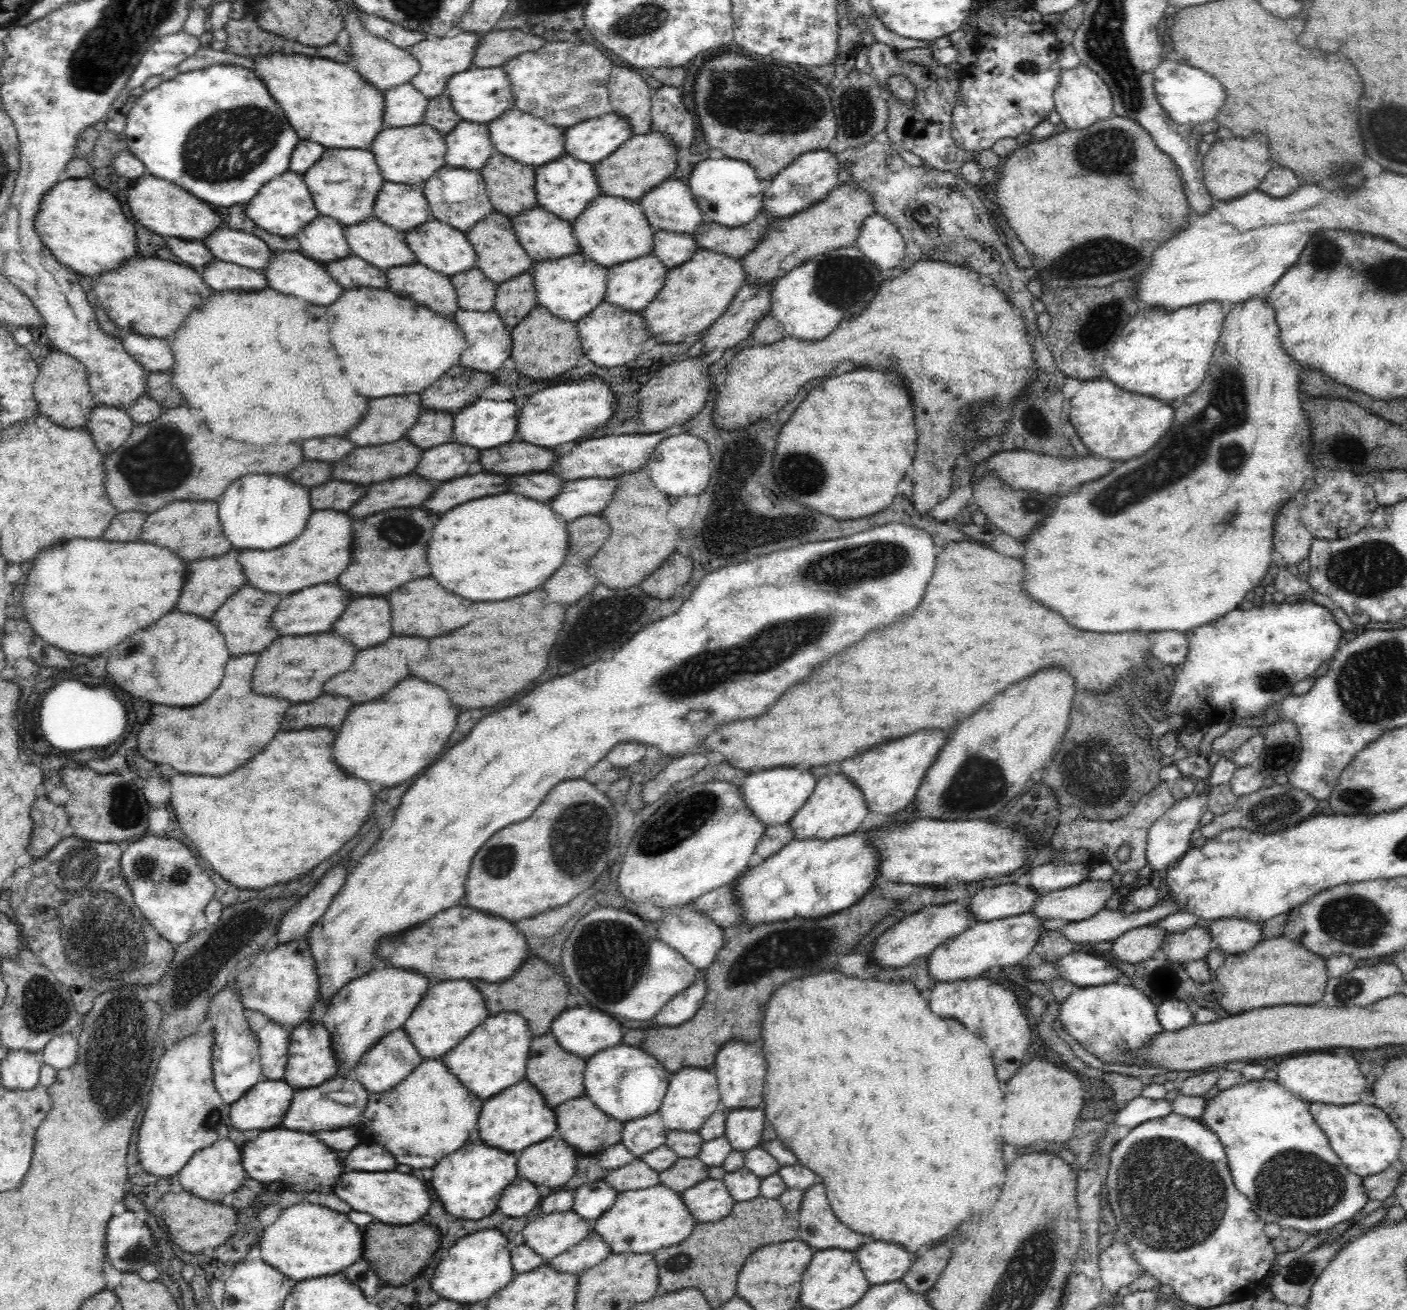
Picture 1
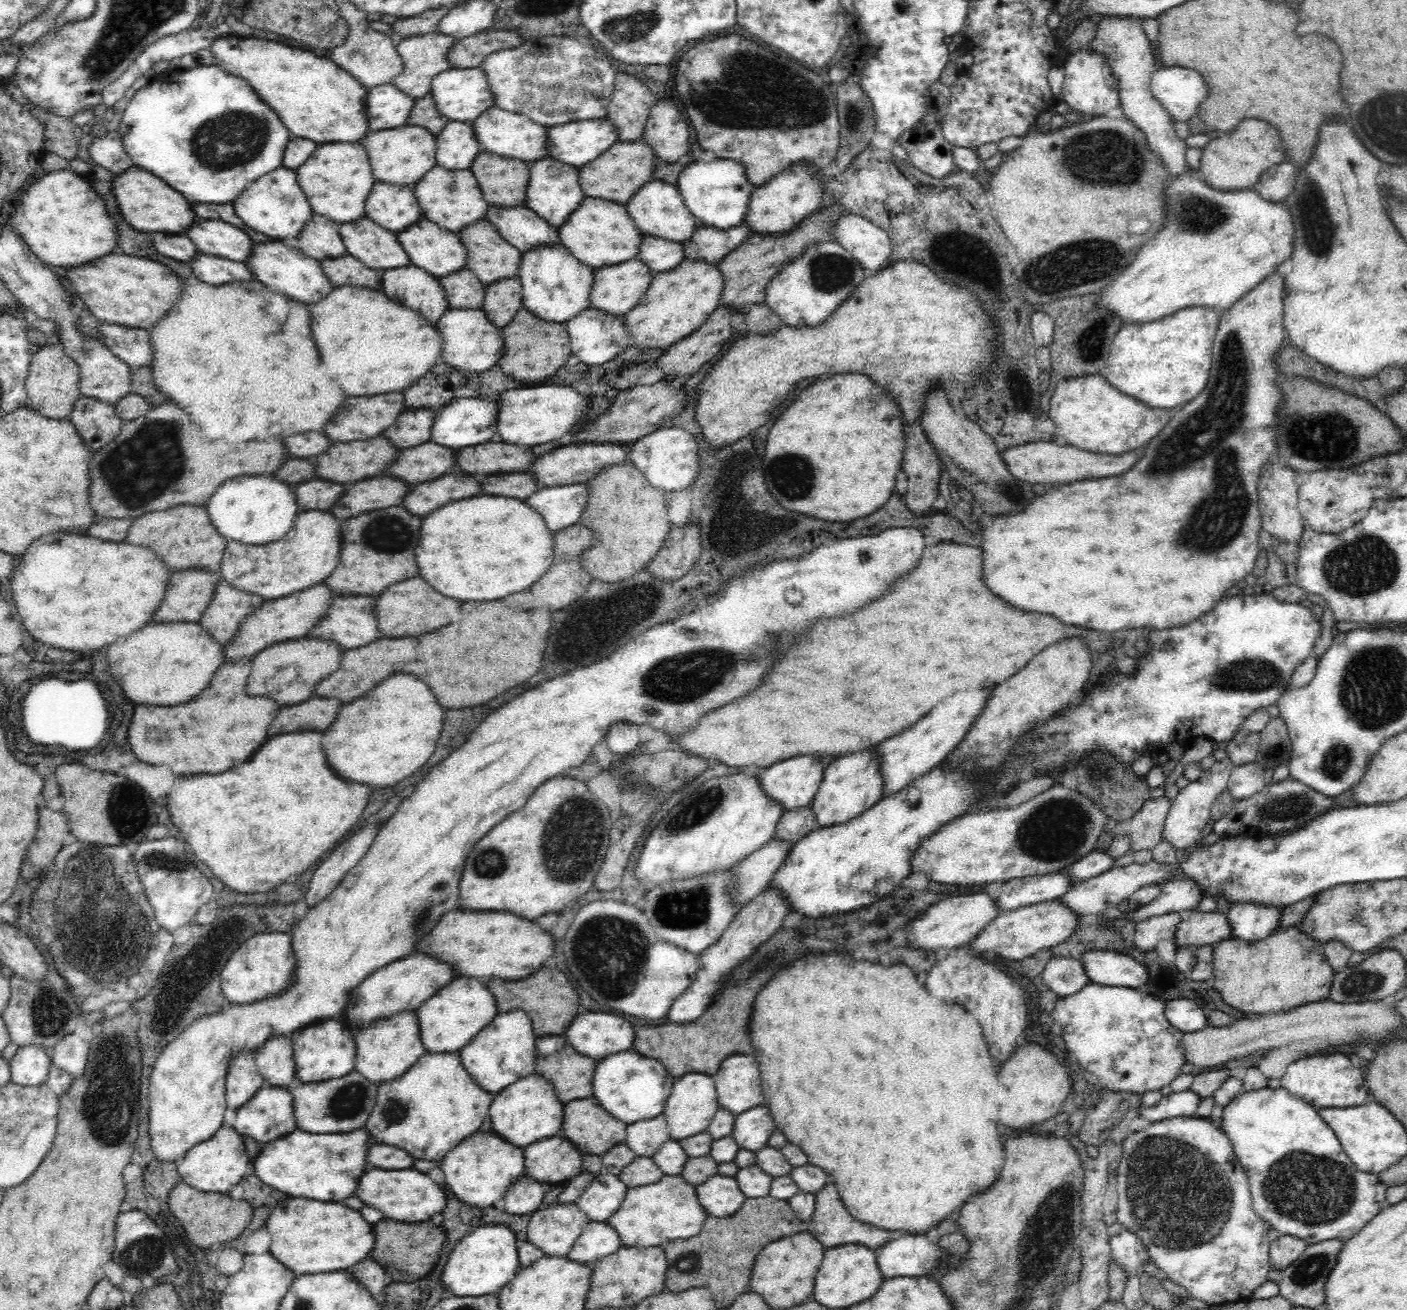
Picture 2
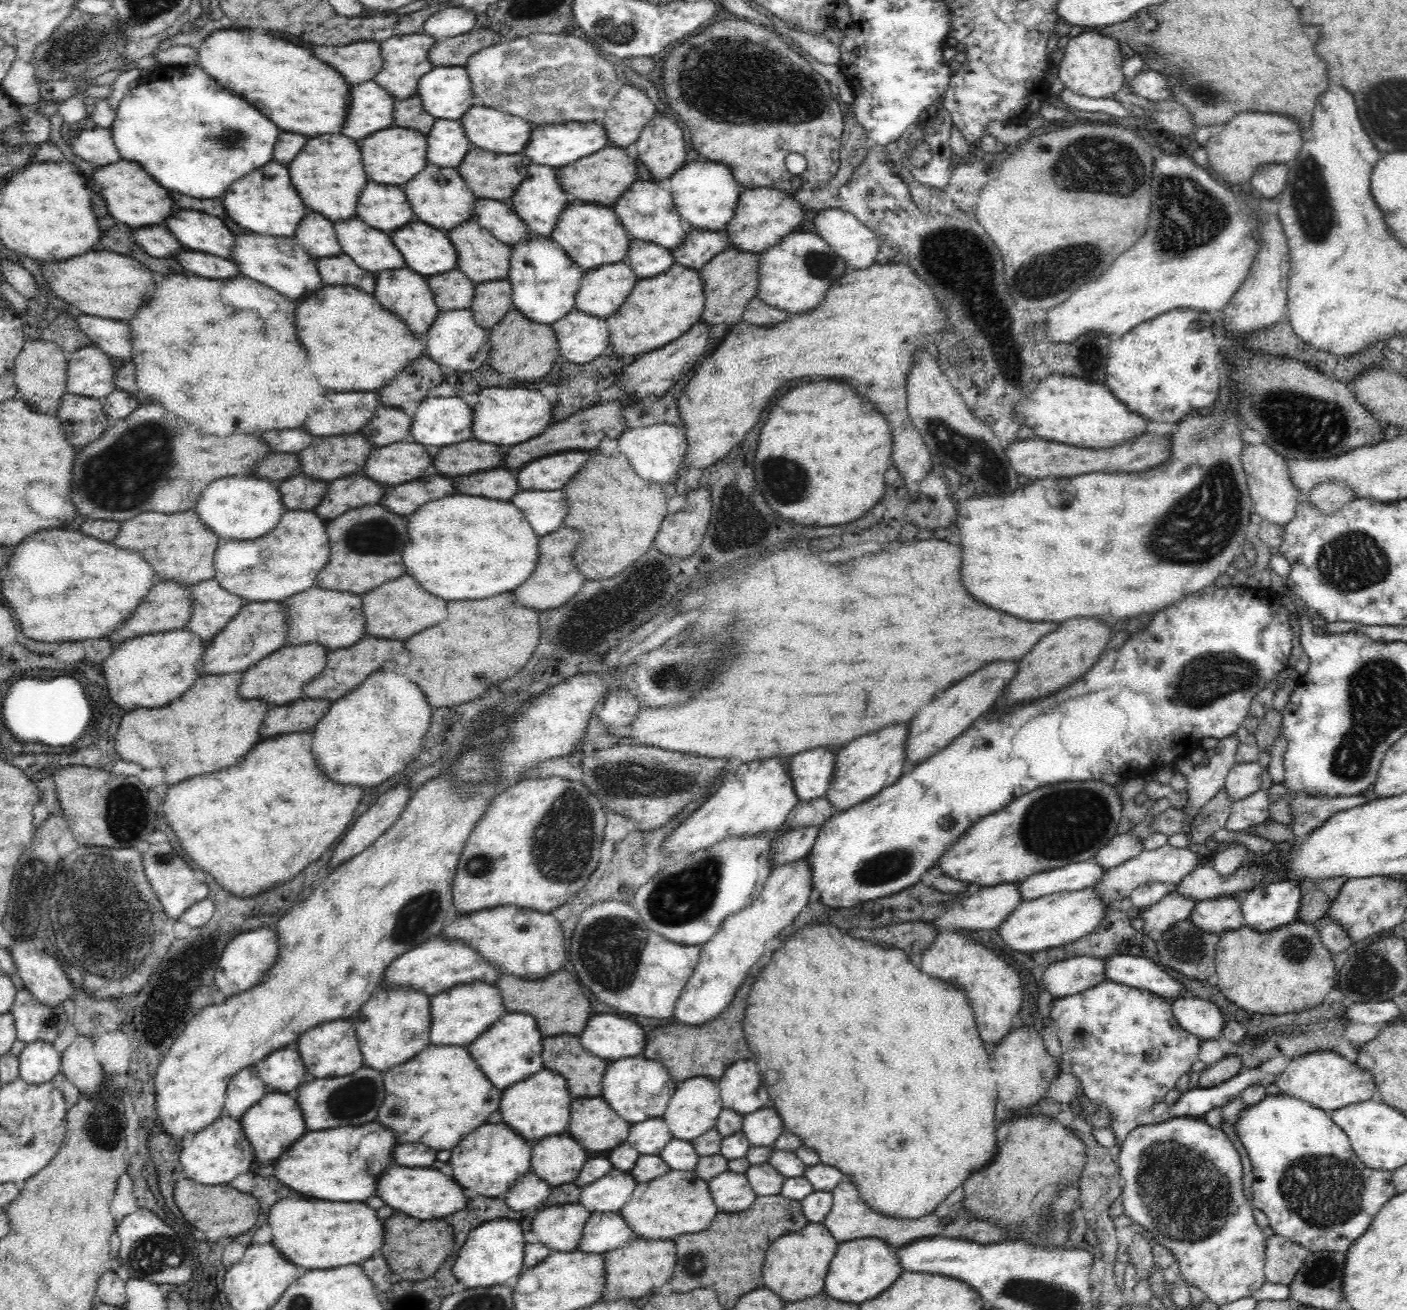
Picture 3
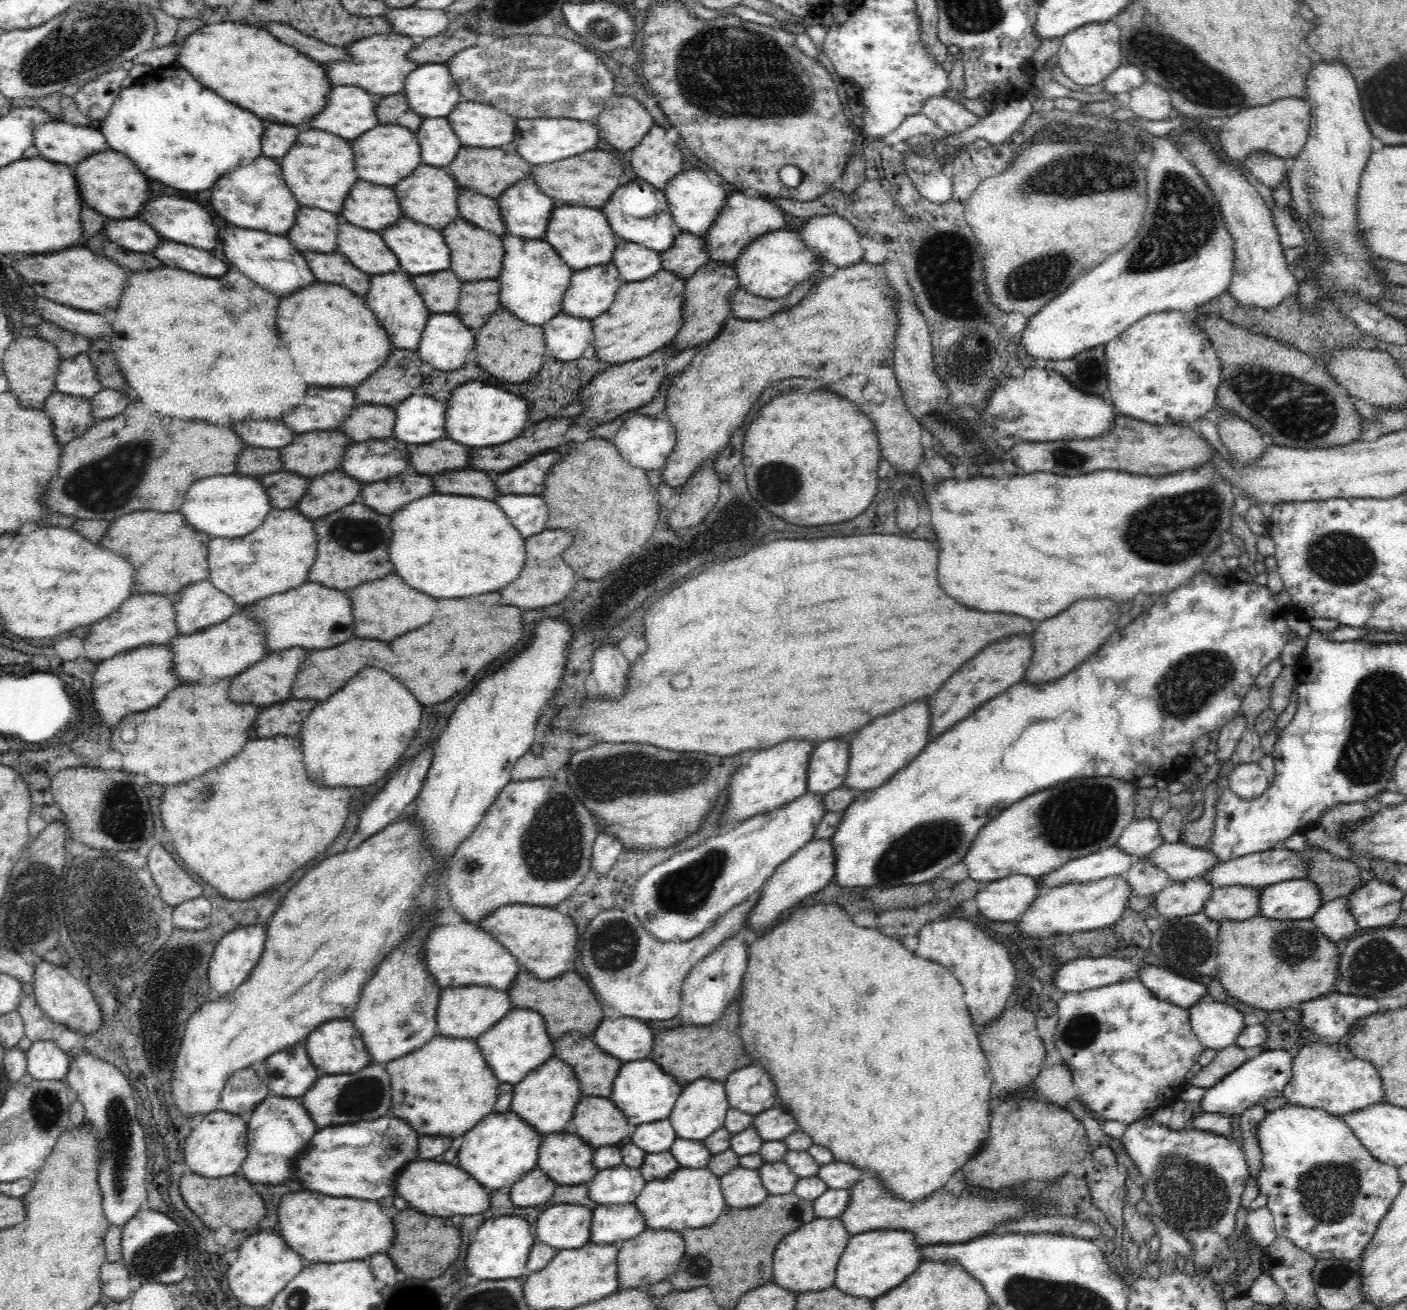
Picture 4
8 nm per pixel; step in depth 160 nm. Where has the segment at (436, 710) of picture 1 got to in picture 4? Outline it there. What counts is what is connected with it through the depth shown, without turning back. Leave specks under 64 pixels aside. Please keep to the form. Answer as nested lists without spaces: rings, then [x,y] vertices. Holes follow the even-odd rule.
[[[360,670],[326,702],[320,702],[299,732],[308,778],[316,786],[370,786],[400,760],[418,732],[422,708],[418,700],[388,672]]]

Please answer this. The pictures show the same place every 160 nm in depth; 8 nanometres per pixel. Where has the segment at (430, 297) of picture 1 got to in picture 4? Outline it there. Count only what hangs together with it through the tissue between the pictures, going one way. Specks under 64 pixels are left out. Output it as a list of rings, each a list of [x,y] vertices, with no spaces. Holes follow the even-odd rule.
[[[402,270],[394,274],[374,276],[370,282],[370,292],[366,296],[366,304],[380,320],[380,324],[384,326],[386,334],[396,349],[418,350],[423,330],[431,313],[418,294],[412,282],[412,276],[404,274]]]

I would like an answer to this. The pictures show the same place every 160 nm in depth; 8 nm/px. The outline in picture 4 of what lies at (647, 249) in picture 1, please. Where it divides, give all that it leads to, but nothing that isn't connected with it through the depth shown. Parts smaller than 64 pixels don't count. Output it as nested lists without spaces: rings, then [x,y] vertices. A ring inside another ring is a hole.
[[[556,204],[556,208],[552,211],[545,239],[574,271],[612,262],[615,248],[619,242],[602,209],[561,204]]]

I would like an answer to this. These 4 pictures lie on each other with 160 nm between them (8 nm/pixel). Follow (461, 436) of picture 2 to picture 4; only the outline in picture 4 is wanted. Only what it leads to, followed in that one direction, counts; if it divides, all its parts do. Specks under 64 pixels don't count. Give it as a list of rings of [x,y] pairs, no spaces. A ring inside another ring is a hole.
[[[412,395],[404,399],[404,402],[395,406],[394,409],[397,416],[394,437],[407,443],[408,446],[425,445],[447,438],[447,432],[445,432],[446,399],[436,399],[430,395]]]

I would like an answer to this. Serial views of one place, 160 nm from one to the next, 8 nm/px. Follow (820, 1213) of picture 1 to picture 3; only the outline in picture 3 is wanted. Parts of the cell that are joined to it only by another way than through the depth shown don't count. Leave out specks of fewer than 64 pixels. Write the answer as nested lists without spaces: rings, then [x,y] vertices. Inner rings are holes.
[[[848,1180],[838,1182],[830,1193],[832,1193],[832,1208],[824,1216],[822,1225],[828,1229],[828,1232],[839,1243],[861,1238],[878,1238],[884,1241],[886,1245],[898,1248],[912,1242],[912,1240],[918,1240],[918,1238],[938,1236],[940,1230],[944,1230],[944,1221],[940,1221],[935,1213],[914,1220],[894,1219],[866,1207],[866,1203],[860,1199],[856,1187],[852,1183],[848,1183]]]

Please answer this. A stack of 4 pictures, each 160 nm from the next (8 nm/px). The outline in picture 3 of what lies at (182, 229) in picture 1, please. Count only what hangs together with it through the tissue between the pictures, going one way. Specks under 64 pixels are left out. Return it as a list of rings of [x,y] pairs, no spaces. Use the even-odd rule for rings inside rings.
[[[119,160],[118,164],[98,168],[96,173],[89,178],[91,185],[89,190],[99,192],[101,198],[106,201],[108,212],[114,220],[124,222],[132,228],[160,224],[172,216],[172,204],[170,190],[162,188],[137,162]]]

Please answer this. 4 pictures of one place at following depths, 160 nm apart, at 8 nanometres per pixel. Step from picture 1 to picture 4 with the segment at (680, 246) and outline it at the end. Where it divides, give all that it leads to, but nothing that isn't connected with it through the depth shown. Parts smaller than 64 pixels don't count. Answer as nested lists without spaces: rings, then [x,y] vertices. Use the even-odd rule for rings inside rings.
[[[619,240],[615,248],[612,262],[620,271],[621,280],[625,283],[642,281],[645,278],[650,278],[662,269],[661,253],[655,250],[650,250],[645,246],[636,244],[635,242]]]

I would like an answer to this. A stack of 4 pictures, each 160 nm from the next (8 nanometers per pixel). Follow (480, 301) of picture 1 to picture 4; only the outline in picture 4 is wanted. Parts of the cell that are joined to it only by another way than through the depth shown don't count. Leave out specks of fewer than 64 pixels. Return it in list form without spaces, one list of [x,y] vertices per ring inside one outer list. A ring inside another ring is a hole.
[[[452,270],[418,276],[413,283],[431,314],[455,313],[458,310],[462,281]]]

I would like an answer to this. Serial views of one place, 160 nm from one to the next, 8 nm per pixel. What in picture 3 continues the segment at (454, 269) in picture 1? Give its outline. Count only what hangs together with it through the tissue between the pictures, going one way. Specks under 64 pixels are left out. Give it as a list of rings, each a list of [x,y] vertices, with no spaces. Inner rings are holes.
[[[412,222],[392,234],[406,266],[422,276],[434,276],[456,268],[456,250],[450,238],[424,222]]]

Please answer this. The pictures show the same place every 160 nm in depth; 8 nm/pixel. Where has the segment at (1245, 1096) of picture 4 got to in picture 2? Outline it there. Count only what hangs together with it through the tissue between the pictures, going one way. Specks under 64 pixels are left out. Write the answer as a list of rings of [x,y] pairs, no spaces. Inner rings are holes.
[[[1187,1089],[1183,1092],[1163,1095],[1154,1106],[1145,1106],[1142,1103],[1138,1108],[1138,1117],[1150,1122],[1160,1122],[1165,1118],[1194,1117],[1196,1106],[1200,1102],[1198,1093]]]

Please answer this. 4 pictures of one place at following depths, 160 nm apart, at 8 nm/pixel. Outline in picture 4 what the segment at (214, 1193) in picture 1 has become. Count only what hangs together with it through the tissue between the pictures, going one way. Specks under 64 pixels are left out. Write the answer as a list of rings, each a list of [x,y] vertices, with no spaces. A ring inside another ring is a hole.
[[[216,1110],[207,1114],[185,1140],[184,1162],[188,1172],[204,1178],[234,1176],[248,1154],[246,1117]]]

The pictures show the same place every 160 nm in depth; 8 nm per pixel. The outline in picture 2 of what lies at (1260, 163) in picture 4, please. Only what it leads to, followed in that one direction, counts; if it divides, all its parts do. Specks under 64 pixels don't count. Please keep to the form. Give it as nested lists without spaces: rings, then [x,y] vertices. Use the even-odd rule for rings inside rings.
[[[1290,160],[1272,166],[1258,179],[1254,189],[1264,199],[1272,202],[1284,201],[1294,190],[1297,170]]]

